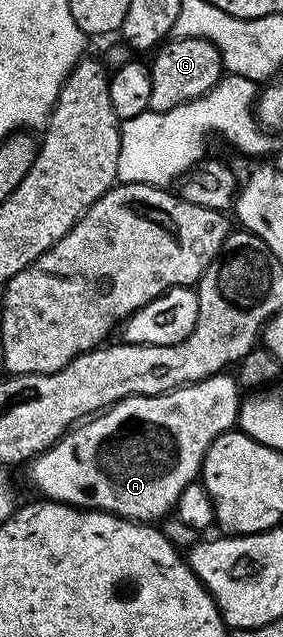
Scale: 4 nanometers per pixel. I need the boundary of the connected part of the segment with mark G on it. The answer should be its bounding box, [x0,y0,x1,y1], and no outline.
[149,37,225,113]

